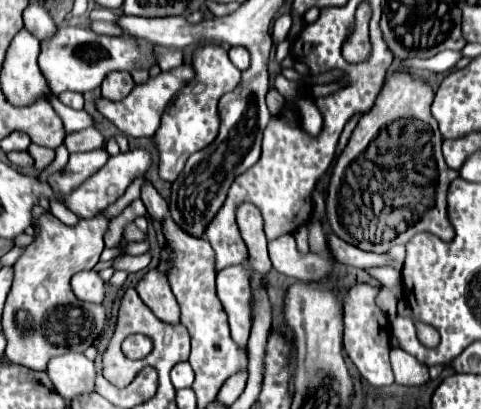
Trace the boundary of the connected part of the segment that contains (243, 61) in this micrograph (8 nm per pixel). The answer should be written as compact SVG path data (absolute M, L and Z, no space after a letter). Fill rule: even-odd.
M231 47L229 49L229 59L241 71L249 69L249 65L251 65L251 55L249 55L249 51L245 47Z

